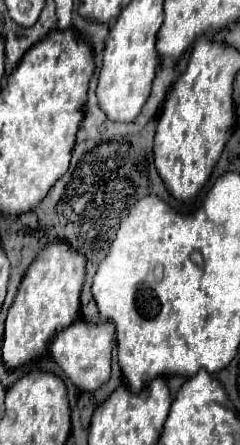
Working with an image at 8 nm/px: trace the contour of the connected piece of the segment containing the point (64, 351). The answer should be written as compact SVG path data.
M77 320L55 336L51 344L51 356L81 392L95 392L111 376L113 336L115 336L115 326L111 322L89 324L89 322Z

